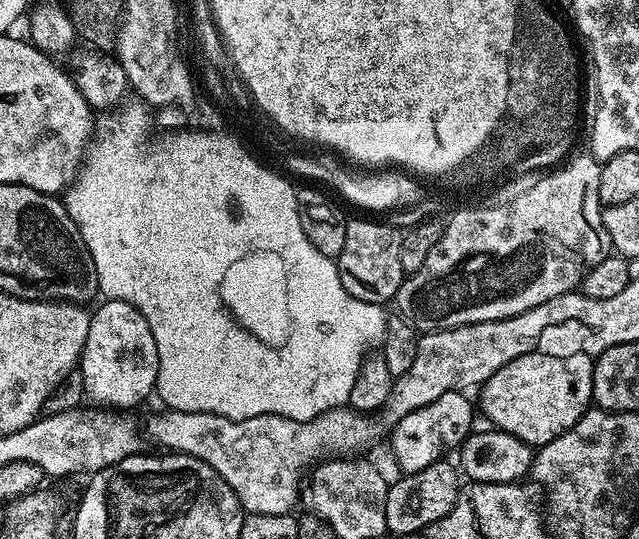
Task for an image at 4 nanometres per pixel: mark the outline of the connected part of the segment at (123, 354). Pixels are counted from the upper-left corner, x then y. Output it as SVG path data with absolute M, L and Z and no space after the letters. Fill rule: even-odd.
M103 300L100 303L91 314L89 336L77 367L77 372L83 377L84 395L103 408L139 406L147 397L152 397L157 380L159 361L153 332L149 332L145 316L141 316L133 304L125 304L121 300Z

